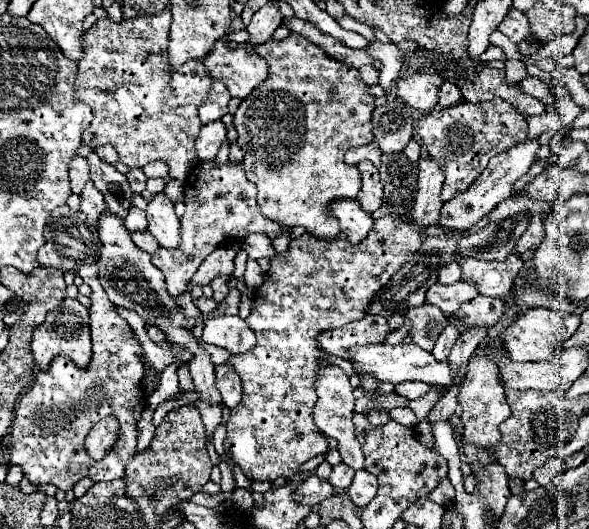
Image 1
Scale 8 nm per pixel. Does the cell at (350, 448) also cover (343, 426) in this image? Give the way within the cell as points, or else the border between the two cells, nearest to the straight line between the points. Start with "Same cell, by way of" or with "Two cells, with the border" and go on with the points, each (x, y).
Same cell, by way of (348, 435)

